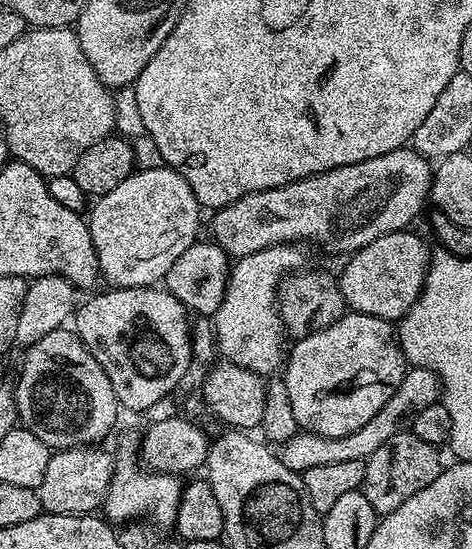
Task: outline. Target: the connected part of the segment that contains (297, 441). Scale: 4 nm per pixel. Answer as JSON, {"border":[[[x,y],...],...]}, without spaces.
{"border":[[[410,367],[406,371],[403,382],[387,402],[383,402],[383,410],[367,422],[367,426],[359,426],[355,434],[343,434],[343,438],[327,438],[326,436],[316,436],[314,432],[304,430],[298,431],[297,435],[286,440],[283,451],[280,453],[283,461],[293,472],[306,472],[311,470],[311,466],[328,466],[334,462],[355,462],[356,460],[366,461],[387,438],[394,436],[396,432],[402,431],[406,427],[407,421],[414,412],[423,410],[423,406],[431,406],[442,399],[443,389],[441,380],[435,372],[426,368]]]}

